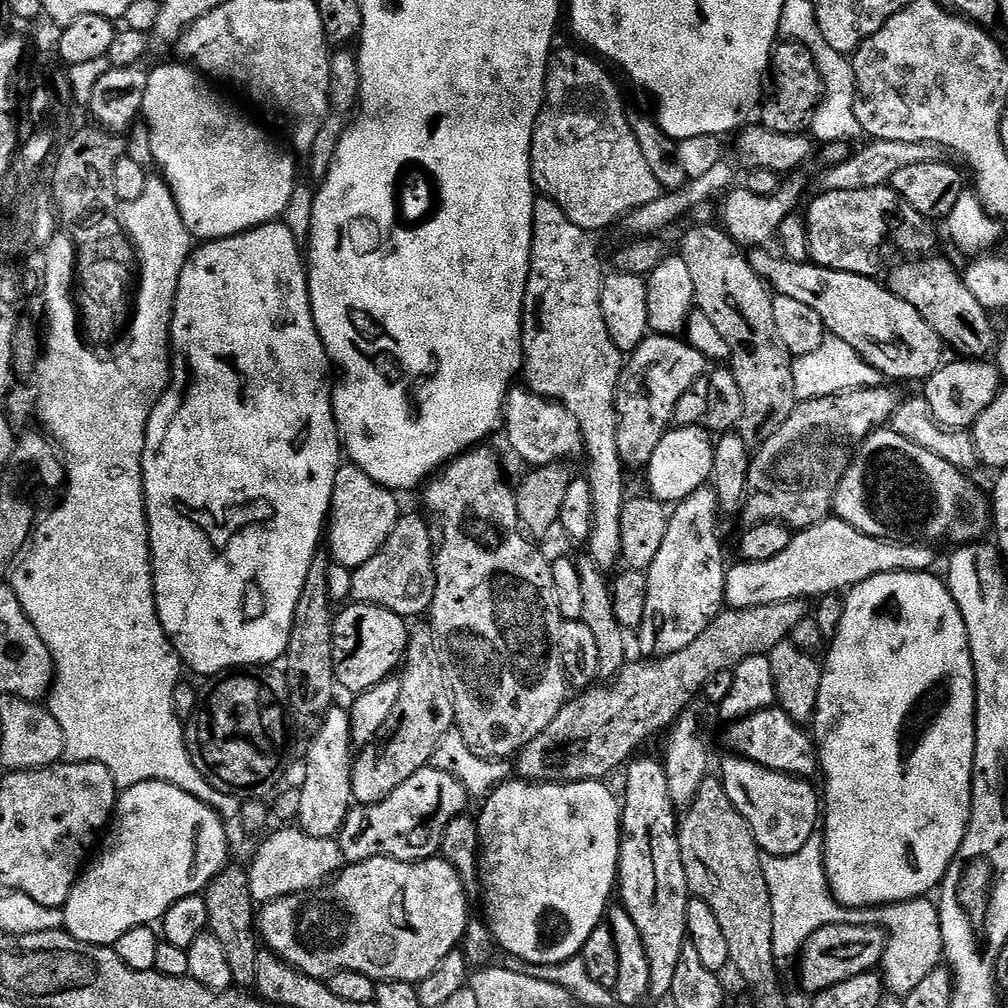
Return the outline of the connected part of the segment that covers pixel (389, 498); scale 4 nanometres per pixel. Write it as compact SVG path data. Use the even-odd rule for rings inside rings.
M341 463L334 478L332 507L326 521L326 548L335 563L355 570L370 562L370 558L374 558L374 554L382 550L386 538L390 538L390 530L394 530L402 515L396 496L393 489L374 482L370 474L366 474L355 464Z

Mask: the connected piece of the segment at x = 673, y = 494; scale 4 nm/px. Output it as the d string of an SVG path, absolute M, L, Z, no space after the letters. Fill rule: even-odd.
M673 427L664 435L662 442L658 442L658 450L654 450L654 458L650 458L646 466L647 491L652 499L660 501L661 504L675 505L711 481L713 466L714 440L703 427Z

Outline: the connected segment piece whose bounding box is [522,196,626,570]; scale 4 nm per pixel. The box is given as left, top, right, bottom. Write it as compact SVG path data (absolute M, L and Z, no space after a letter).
M537 197L534 206L534 226L532 227L532 257L530 274L524 295L524 363L522 380L530 391L545 396L556 404L570 410L578 422L580 434L584 438L584 452L592 469L586 479L594 496L594 522L592 533L586 542L587 555L601 570L615 569L621 563L622 554L622 506L624 493L624 472L626 465L620 461L618 450L618 418L616 417L616 391L618 378L624 369L625 357L616 349L606 330L600 305L600 256L596 244L589 233L567 218L562 208L548 197Z

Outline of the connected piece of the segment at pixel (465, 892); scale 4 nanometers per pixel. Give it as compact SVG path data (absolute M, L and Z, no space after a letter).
M370 858L361 864L348 864L343 870L337 872L331 880L312 889L311 892L299 892L293 896L283 896L280 900L265 903L258 912L258 936L266 945L267 951L273 952L290 966L294 966L299 972L310 974L315 980L327 981L329 976L339 972L357 972L358 974L366 974L377 982L397 980L398 982L417 985L421 980L430 978L430 974L434 974L434 970L438 970L438 962L442 962L442 958L446 958L446 954L455 952L461 947L464 931L467 930L470 923L468 896L470 896L469 889L465 888L463 882L460 881L460 876L454 870L454 866L450 866L450 862L443 858L415 862L395 860L394 858Z

